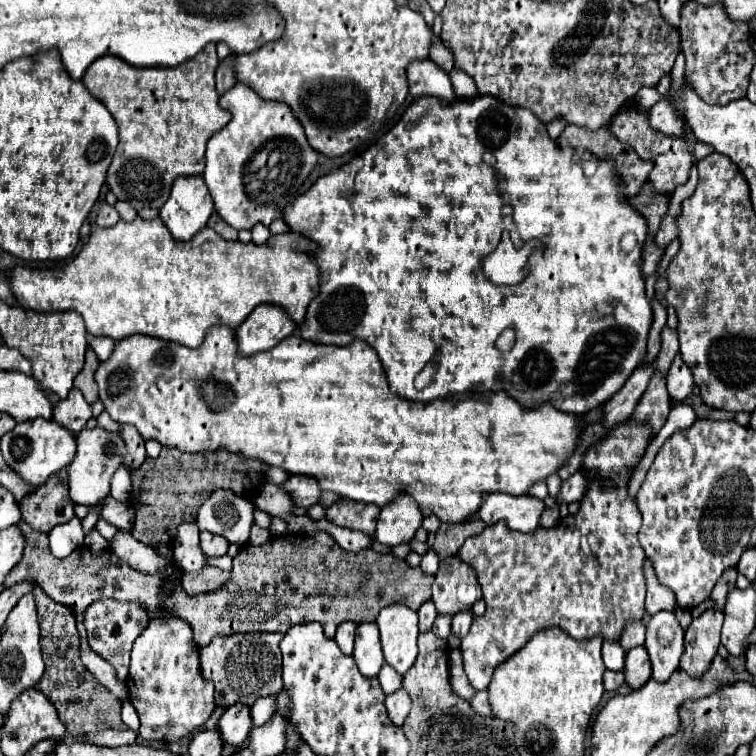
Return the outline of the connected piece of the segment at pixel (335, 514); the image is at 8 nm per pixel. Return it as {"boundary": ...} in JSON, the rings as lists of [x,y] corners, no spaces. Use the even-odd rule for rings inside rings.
{"boundary":[[[338,499],[334,505],[326,507],[324,519],[346,529],[362,531],[366,535],[374,535],[374,525],[378,521],[380,507],[362,503],[362,501],[350,501],[350,499]]]}

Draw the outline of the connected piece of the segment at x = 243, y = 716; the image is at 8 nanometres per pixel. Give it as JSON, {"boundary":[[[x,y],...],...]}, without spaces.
{"boundary":[[[232,705],[226,709],[218,723],[218,729],[222,731],[222,739],[228,745],[242,745],[252,729],[250,705]]]}

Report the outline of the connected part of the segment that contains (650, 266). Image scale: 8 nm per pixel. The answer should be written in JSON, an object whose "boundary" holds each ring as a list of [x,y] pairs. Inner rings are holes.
{"boundary":[[[652,239],[644,243],[644,249],[642,249],[642,275],[644,277],[650,277],[656,271],[662,255],[664,255],[664,249],[658,247]]]}

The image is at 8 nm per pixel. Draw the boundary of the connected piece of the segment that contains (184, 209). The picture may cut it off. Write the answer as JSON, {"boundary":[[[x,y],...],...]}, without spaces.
{"boundary":[[[200,175],[178,177],[168,201],[160,207],[160,219],[178,241],[190,241],[194,233],[206,227],[212,213],[214,203]]]}

